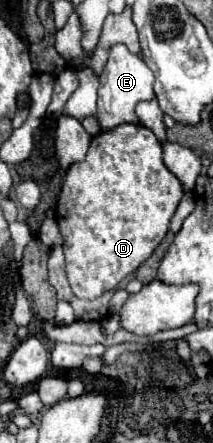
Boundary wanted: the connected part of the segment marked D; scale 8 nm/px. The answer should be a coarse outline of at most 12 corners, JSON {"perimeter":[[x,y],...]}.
{"perimeter":[[141,124],[95,136],[55,214],[93,300],[165,238],[183,188]]}

